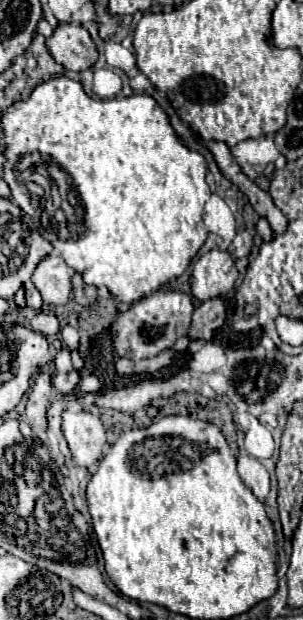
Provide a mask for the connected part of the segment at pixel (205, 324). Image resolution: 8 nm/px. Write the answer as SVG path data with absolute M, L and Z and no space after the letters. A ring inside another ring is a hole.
M213 298L209 302L201 302L195 312L189 326L189 340L213 340L215 332L225 324L227 310L225 310L225 298Z

